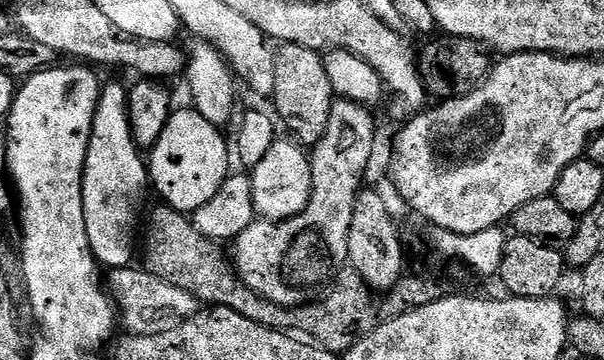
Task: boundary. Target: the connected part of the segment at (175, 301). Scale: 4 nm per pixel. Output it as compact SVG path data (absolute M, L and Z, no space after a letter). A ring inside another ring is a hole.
M143 267L134 268L113 268L106 277L106 288L118 306L123 328L125 325L128 328L125 330L131 336L161 333L200 312L201 302L193 293L182 291L182 287L174 287L174 283L166 283L166 279L158 279L158 275Z

